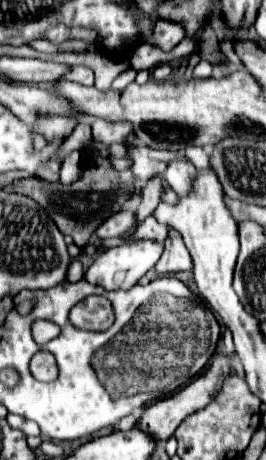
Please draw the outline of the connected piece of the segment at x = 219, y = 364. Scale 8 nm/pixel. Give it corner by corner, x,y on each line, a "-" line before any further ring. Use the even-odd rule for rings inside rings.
215,354
215,356
211,358
211,364
207,366
207,370
205,370
199,378
195,378
189,386
185,386
183,390
179,390
179,392
175,392
175,394
163,398
163,400
157,400
155,404
147,406
147,408
143,410
139,422
137,422
137,430
149,434
155,442
167,440
169,436
173,436
175,428
185,420
185,416
189,416
191,412
197,412
199,408
207,406
207,402
209,402
211,398
215,398
215,392
219,392
223,380
225,380
229,374
231,374
231,360
229,360
227,356
223,356
223,354

